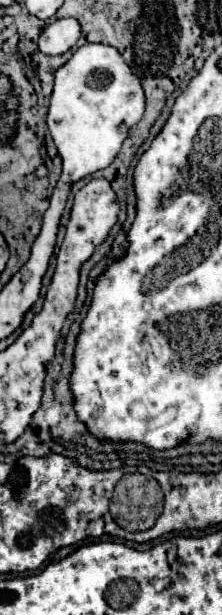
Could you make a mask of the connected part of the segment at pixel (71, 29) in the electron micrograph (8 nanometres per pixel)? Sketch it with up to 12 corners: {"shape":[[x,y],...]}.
{"shape":[[58,18],[42,30],[38,48],[60,56],[78,42],[76,18]]}

